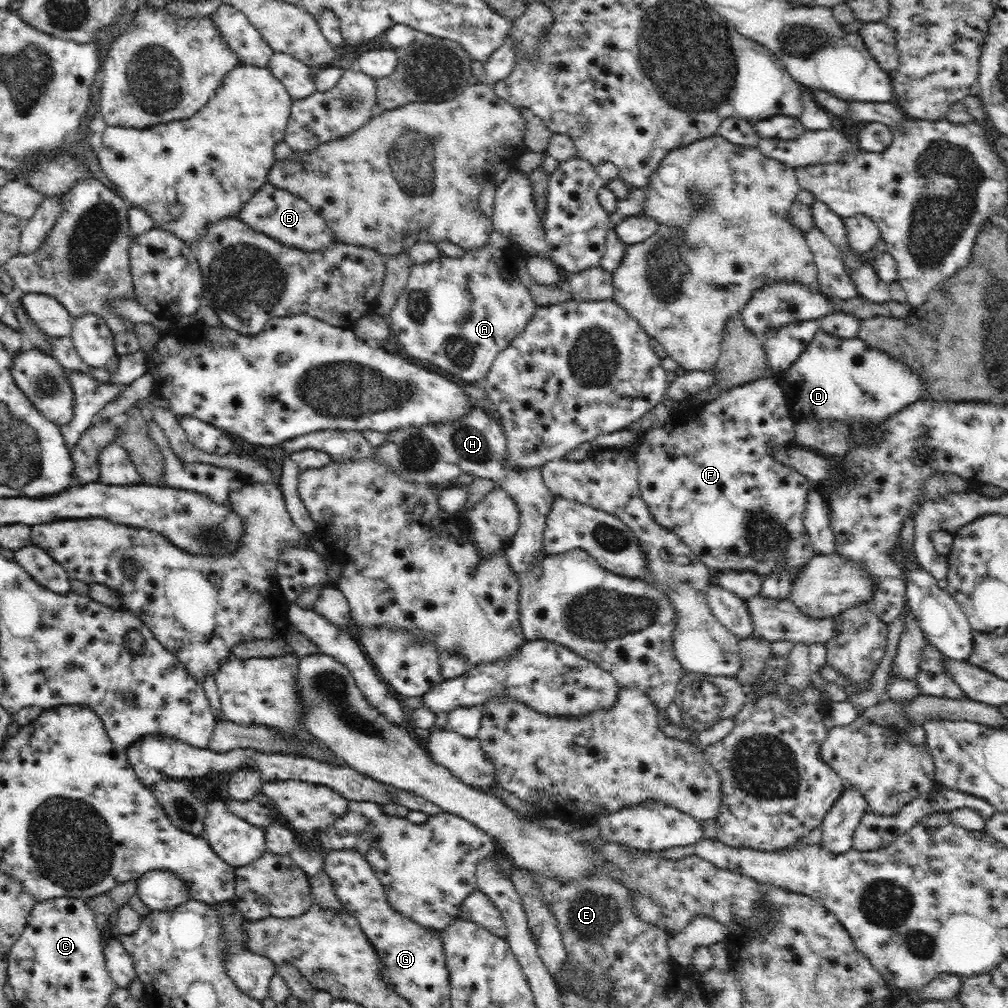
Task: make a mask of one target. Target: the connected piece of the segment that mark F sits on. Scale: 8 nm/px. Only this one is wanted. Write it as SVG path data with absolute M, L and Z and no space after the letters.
M772 373L770 377L723 390L714 400L705 404L697 404L677 411L666 421L664 426L650 428L642 434L636 444L635 459L639 468L639 489L641 497L649 508L650 514L656 522L664 528L676 533L684 544L690 547L690 551L702 561L714 574L722 570L749 570L759 574L762 578L768 574L780 574L780 570L791 572L794 579L800 570L815 556L812 544L808 541L808 533L804 529L804 506L810 492L810 482L796 469L784 465L776 460L772 452L774 446L793 445L795 424L790 417L790 408L787 405L787 397L780 386L778 375Z

